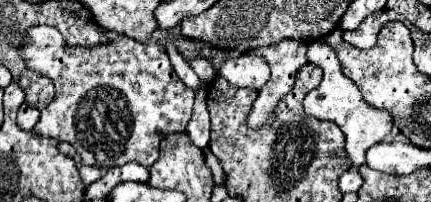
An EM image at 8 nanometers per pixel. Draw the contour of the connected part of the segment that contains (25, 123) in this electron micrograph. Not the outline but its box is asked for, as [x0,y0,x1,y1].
[16,104,40,130]

